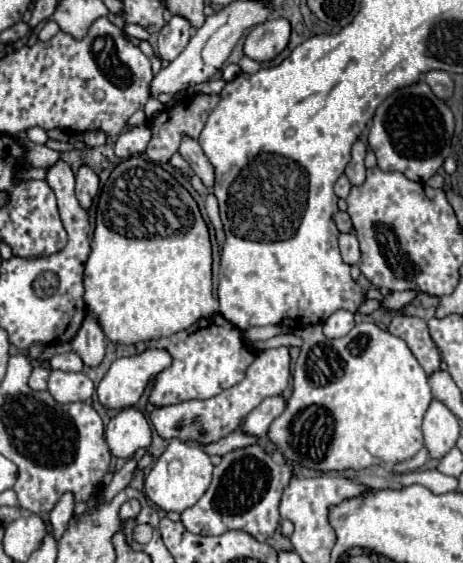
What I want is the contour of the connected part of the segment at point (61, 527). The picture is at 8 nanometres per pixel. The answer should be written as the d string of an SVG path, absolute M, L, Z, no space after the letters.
M64 493L62 499L58 501L58 505L50 511L50 525L52 525L52 533L56 537L56 541L62 539L64 531L68 529L68 523L72 519L72 509L74 509L74 503L72 503L72 493Z

